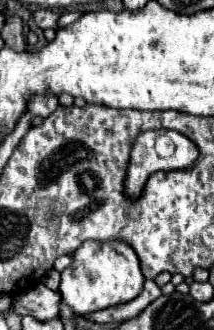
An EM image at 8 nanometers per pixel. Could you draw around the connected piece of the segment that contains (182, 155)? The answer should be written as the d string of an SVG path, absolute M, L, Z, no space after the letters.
M154 129L154 131L146 131L140 133L132 145L132 153L130 153L130 161L128 161L128 169L126 169L126 177L124 177L124 193L130 201L136 201L142 195L142 189L148 181L148 177L160 169L188 169L190 165L194 165L194 159L198 157L196 145L180 135L178 131L166 131L166 129Z

